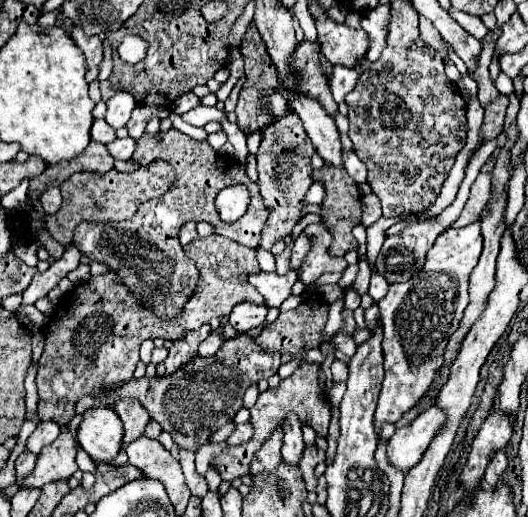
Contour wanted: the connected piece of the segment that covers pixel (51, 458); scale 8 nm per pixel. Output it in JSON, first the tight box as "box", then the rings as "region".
{"box":[23,430,79,488],"region":[[[65,430],[61,438],[57,438],[55,442],[45,446],[45,450],[41,450],[35,470],[23,480],[23,486],[41,488],[47,482],[71,478],[73,472],[77,470],[75,462],[77,448],[79,448],[77,434]]]}

